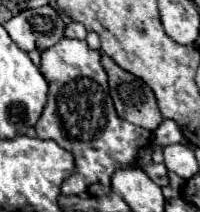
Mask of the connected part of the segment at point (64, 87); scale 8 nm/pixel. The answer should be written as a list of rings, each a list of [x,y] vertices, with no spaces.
[[[62,37],[56,45],[48,47],[42,51],[42,63],[40,63],[40,73],[48,81],[48,101],[42,111],[40,121],[36,123],[38,139],[52,139],[56,141],[62,149],[70,151],[74,157],[74,173],[62,183],[62,195],[80,195],[88,189],[92,183],[102,183],[110,185],[110,177],[116,169],[126,169],[136,163],[136,155],[144,145],[150,145],[150,133],[146,131],[146,143],[142,139],[144,129],[136,127],[128,121],[122,121],[116,115],[112,97],[108,93],[108,75],[104,67],[100,65],[100,53],[90,49],[86,41],[78,39],[68,39]]]

